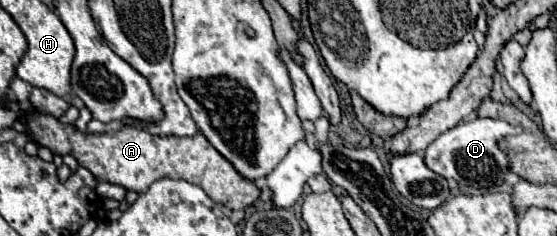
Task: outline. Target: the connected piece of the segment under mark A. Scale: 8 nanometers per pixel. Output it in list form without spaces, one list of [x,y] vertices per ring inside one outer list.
[[[28,108],[22,114],[24,132],[40,146],[48,148],[52,154],[58,156],[74,156],[76,162],[92,172],[96,180],[118,184],[126,190],[134,190],[138,194],[146,192],[150,184],[162,178],[176,178],[186,180],[190,184],[200,186],[216,204],[222,204],[230,210],[242,210],[250,204],[254,204],[260,196],[260,190],[254,182],[244,180],[234,166],[214,148],[210,142],[198,132],[192,138],[178,138],[178,136],[152,136],[146,130],[124,126],[116,134],[92,134],[92,132],[80,132],[74,128],[74,124],[62,124],[54,116],[46,116],[38,112],[36,108]]]

